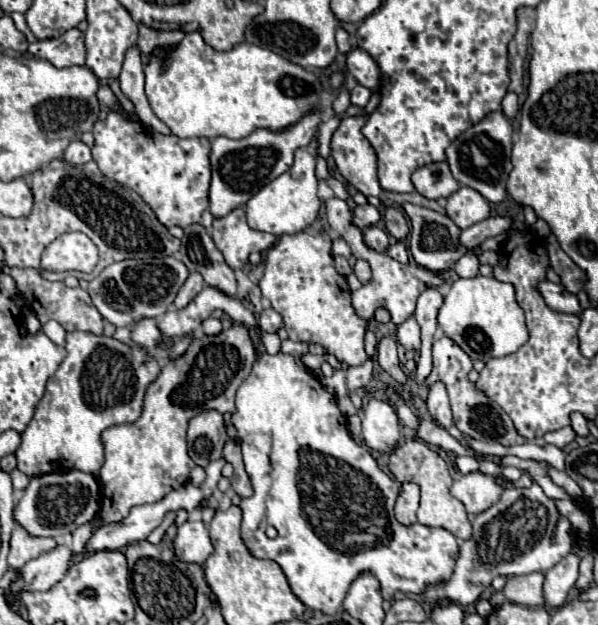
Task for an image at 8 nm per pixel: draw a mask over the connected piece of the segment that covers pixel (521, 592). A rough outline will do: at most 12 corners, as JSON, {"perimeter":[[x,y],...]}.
{"perimeter":[[542,573],[508,577],[490,595],[504,603],[544,607]]}

